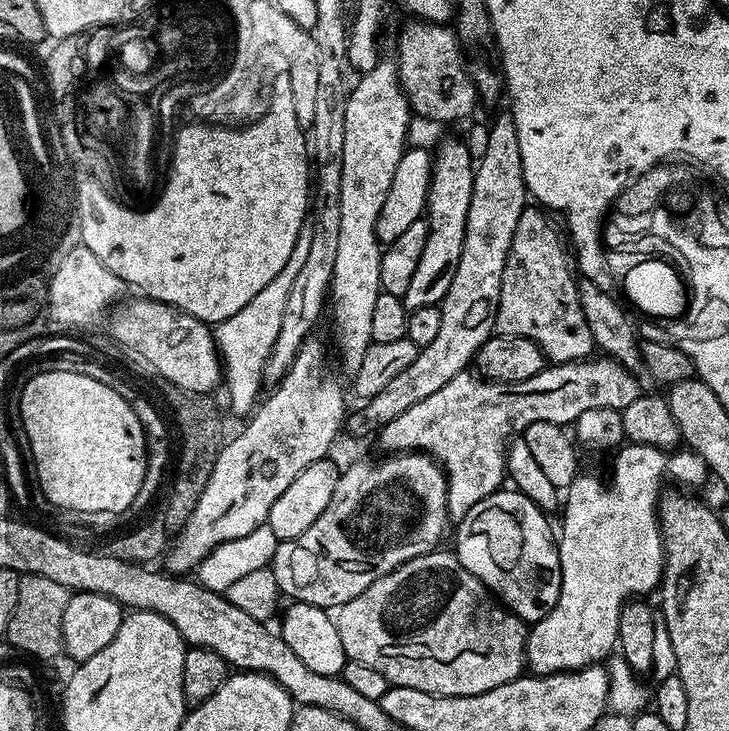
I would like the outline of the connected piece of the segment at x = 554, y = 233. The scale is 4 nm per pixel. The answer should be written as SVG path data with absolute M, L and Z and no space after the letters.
M525 206L514 228L506 266L502 270L495 331L502 336L530 338L543 349L553 365L589 359L596 343L590 332L590 322L586 322L586 314L582 312L573 257L566 244L564 249L560 232L552 225L553 217L543 207L532 207Z

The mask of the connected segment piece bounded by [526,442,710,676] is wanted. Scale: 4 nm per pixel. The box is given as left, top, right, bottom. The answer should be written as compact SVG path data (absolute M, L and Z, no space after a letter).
M628 442L613 455L617 456L612 460L612 477L609 478L608 484L604 480L599 480L596 476L581 474L576 476L574 482L567 488L566 495L562 500L564 525L558 528L558 547L560 549L560 593L558 594L558 602L554 606L554 610L550 610L550 614L546 614L541 620L537 620L531 625L528 633L526 664L535 675L549 676L555 672L577 672L579 668L588 668L592 664L600 664L607 661L613 655L614 649L618 644L618 618L622 614L622 606L627 604L632 597L644 598L649 595L647 592L655 593L659 589L660 581L664 579L664 540L660 537L658 505L661 491L665 487L664 476L668 480L673 480L676 483L673 485L676 486L700 484L704 479L709 479L710 476L708 467L704 465L698 453L691 450L680 451L672 450L667 452L662 448Z

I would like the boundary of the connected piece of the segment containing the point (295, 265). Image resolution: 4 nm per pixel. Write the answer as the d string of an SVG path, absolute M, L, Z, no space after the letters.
M311 231L300 232L298 242L294 242L294 250L290 250L290 262L286 262L286 266L278 270L278 278L274 278L270 286L254 294L254 298L250 298L250 302L242 306L238 314L215 325L216 347L220 350L222 361L222 380L226 388L228 384L228 400L236 412L251 413L258 403L258 397L262 392L263 367L281 329L282 314L286 307L286 298L289 297L290 286L293 285L294 278L300 273L309 255L310 242Z

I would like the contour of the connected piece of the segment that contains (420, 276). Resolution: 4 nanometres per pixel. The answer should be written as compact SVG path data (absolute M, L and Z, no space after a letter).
M448 136L437 148L434 148L432 162L432 181L428 187L428 238L422 248L422 258L418 258L418 267L410 277L410 286L402 297L405 308L411 310L422 306L440 304L454 282L458 270L458 258L462 258L462 246L466 238L466 218L470 210L470 194L474 194L476 169L467 143L463 139L455 140Z

